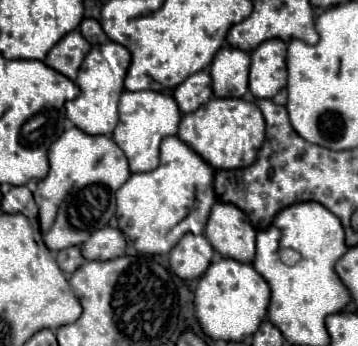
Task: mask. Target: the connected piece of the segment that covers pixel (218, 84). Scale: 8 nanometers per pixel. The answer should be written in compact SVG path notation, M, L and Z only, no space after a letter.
M223 46L211 62L213 94L217 98L243 98L247 94L249 54L233 46Z

